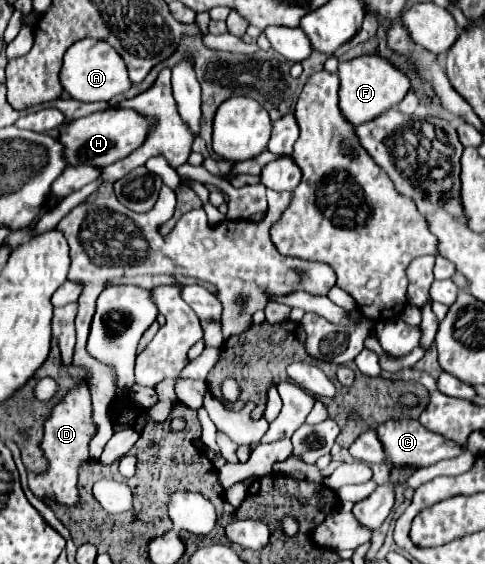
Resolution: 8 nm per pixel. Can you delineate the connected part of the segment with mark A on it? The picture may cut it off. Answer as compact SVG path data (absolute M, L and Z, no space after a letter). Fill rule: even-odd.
M94 38L78 40L66 50L64 64L60 70L60 84L70 98L82 100L82 102L98 102L98 100L108 102L116 94L132 86L128 72L126 72L126 64L120 58L120 54L108 42L94 40Z

